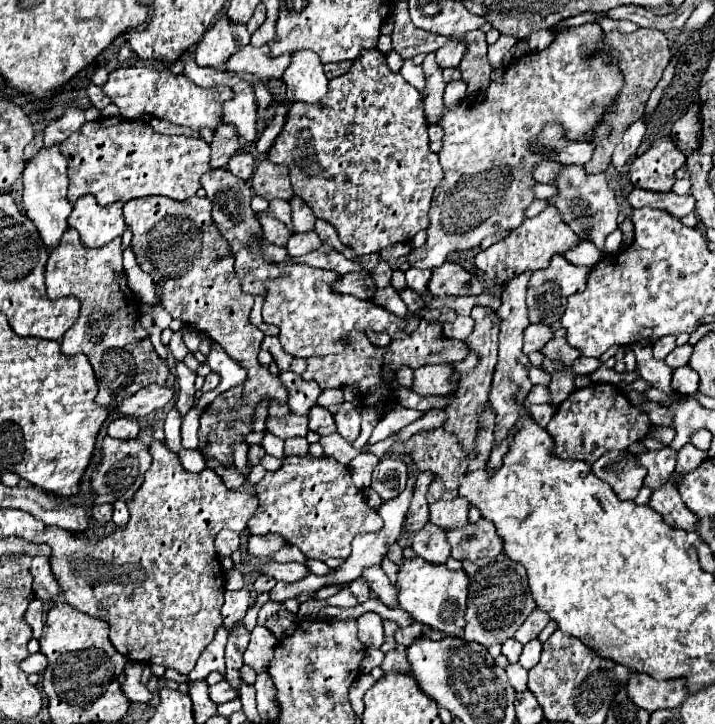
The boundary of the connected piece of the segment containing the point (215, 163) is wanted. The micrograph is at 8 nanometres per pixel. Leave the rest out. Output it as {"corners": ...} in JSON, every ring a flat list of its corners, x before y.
{"corners":[[220,125,220,127,214,131,214,139,212,139,210,147,212,147,210,167,212,167,212,169,216,169,216,167,222,169,222,167,226,167,228,159,238,151,238,137,234,135,234,129]]}

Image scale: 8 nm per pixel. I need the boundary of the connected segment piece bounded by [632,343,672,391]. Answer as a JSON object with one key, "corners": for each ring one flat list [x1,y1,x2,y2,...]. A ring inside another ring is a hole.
{"corners":[[636,343,632,345,632,350,636,357,636,369,638,369,640,377,650,381,660,391,672,391,672,387,670,387,672,369,664,361,654,359,652,347]]}

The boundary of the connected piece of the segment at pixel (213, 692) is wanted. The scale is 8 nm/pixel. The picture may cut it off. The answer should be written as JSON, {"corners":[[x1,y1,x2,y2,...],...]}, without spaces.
{"corners":[[222,679,222,681,216,683,216,685,210,685,210,687,208,687,208,693,210,693,210,699,212,699,214,703,218,703,218,705,236,699,236,691,226,683,226,679]]}

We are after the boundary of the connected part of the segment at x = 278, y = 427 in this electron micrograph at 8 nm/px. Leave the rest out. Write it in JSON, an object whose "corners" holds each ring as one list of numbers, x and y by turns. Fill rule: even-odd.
{"corners":[[290,413,288,417,284,417,282,421,274,423,274,425,266,425,266,431,280,437,280,439,288,439,288,437,306,437,308,433,308,417,300,417]]}

